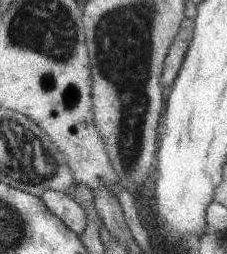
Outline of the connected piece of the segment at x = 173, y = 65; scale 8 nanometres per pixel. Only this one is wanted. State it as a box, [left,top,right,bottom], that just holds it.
[160,18,194,90]

